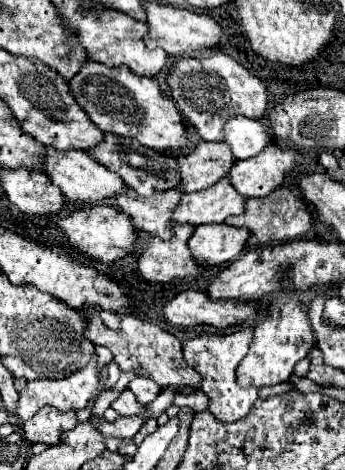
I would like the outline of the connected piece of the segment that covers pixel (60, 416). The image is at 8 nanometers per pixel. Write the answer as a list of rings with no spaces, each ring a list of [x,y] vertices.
[[[46,406],[40,412],[22,424],[24,438],[28,442],[42,442],[48,446],[60,444],[62,432],[68,432],[76,424],[74,412],[56,412],[54,408]]]

